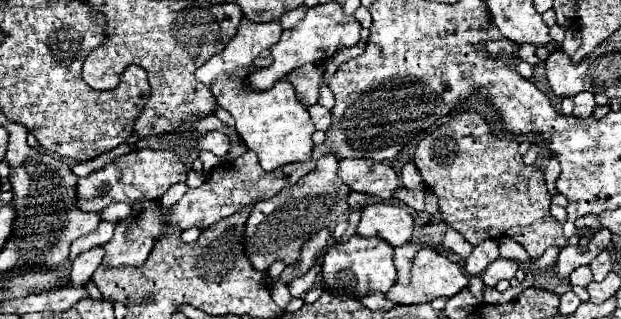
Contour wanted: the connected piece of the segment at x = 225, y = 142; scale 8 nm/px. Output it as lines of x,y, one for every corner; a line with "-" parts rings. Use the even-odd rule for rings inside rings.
207,132
203,138
199,138
199,144
197,144
197,148
209,150
209,152
213,152
215,156
227,154
229,146
231,146
229,136
223,134
223,132

